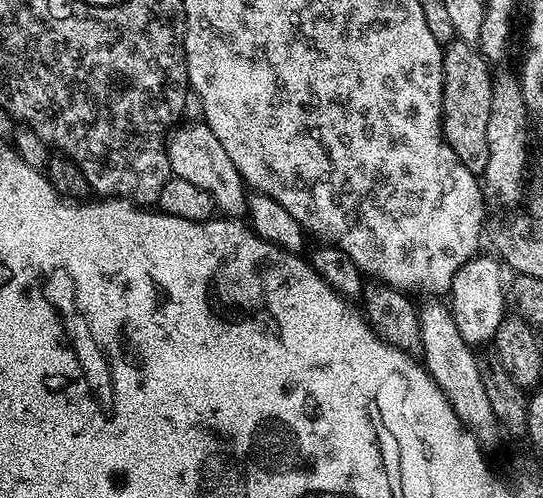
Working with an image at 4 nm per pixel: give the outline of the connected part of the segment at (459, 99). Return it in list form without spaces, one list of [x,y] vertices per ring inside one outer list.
[[[454,41],[444,48],[443,89],[441,90],[441,133],[446,145],[453,150],[453,156],[471,174],[484,176],[487,169],[487,121],[491,117],[494,76],[489,76],[485,57],[470,44]]]

